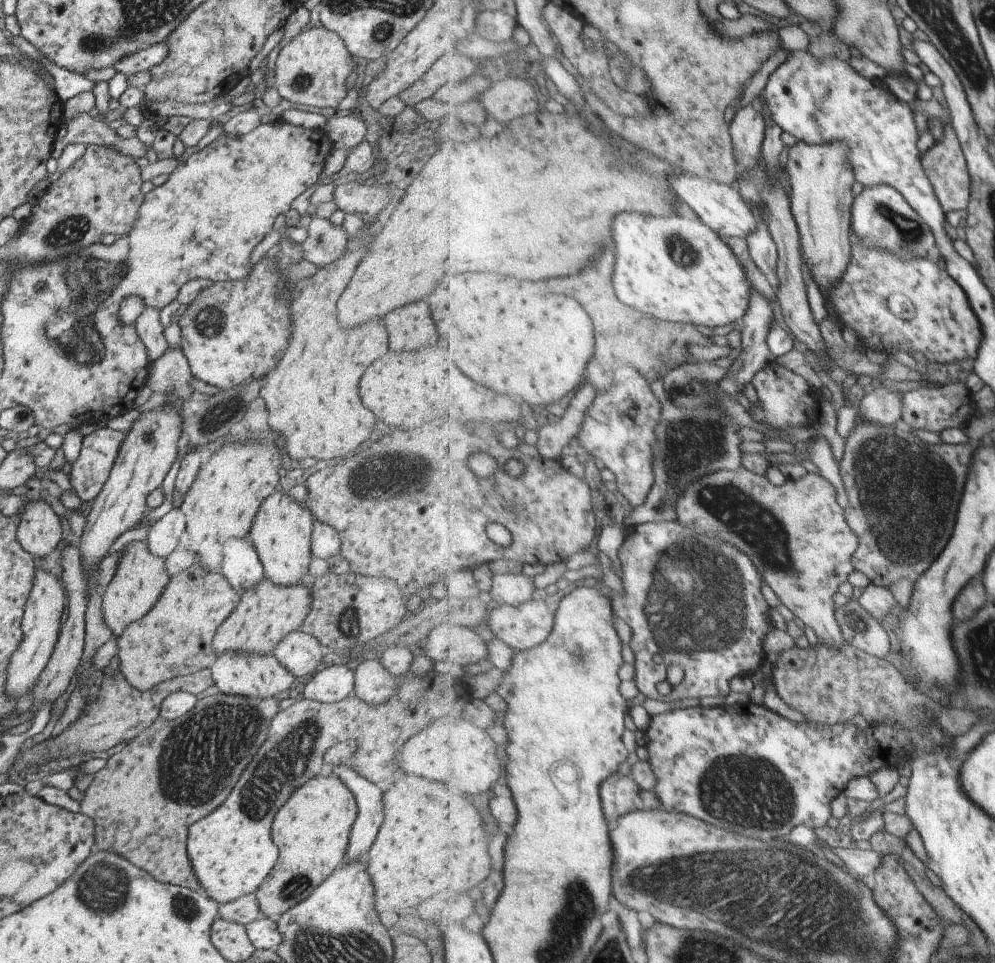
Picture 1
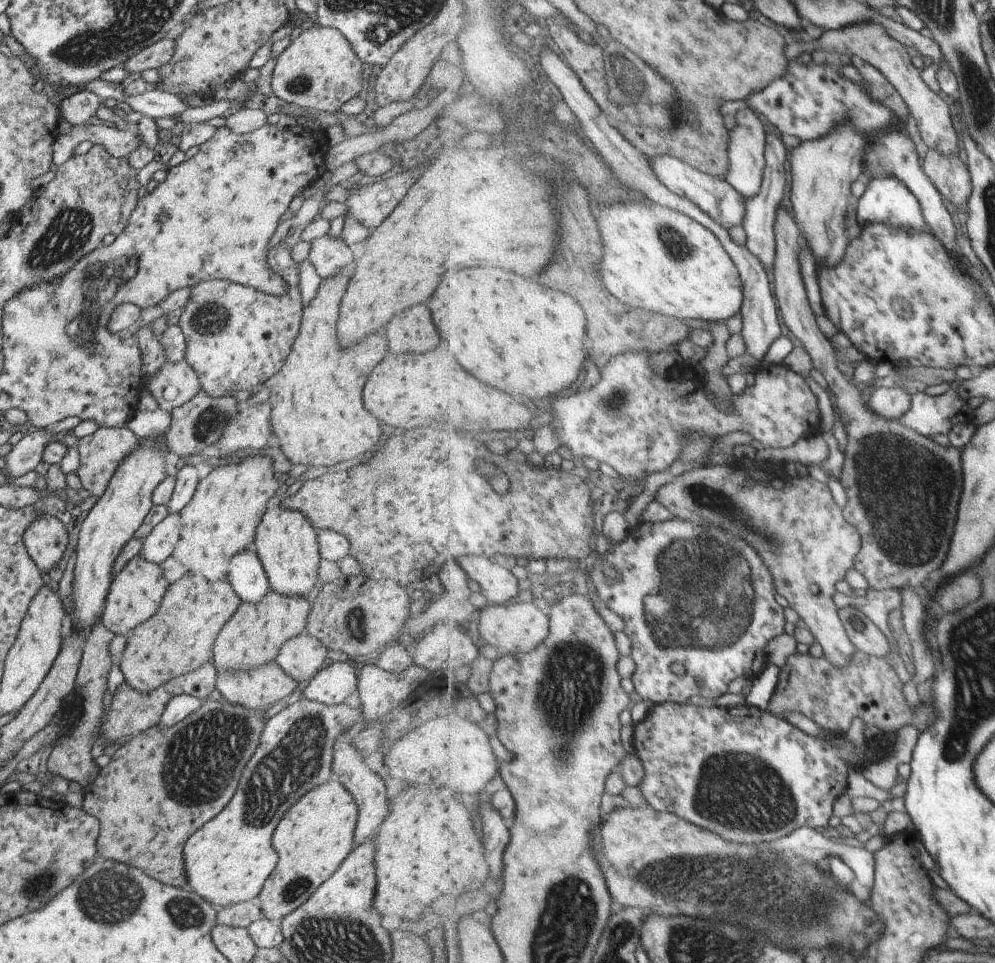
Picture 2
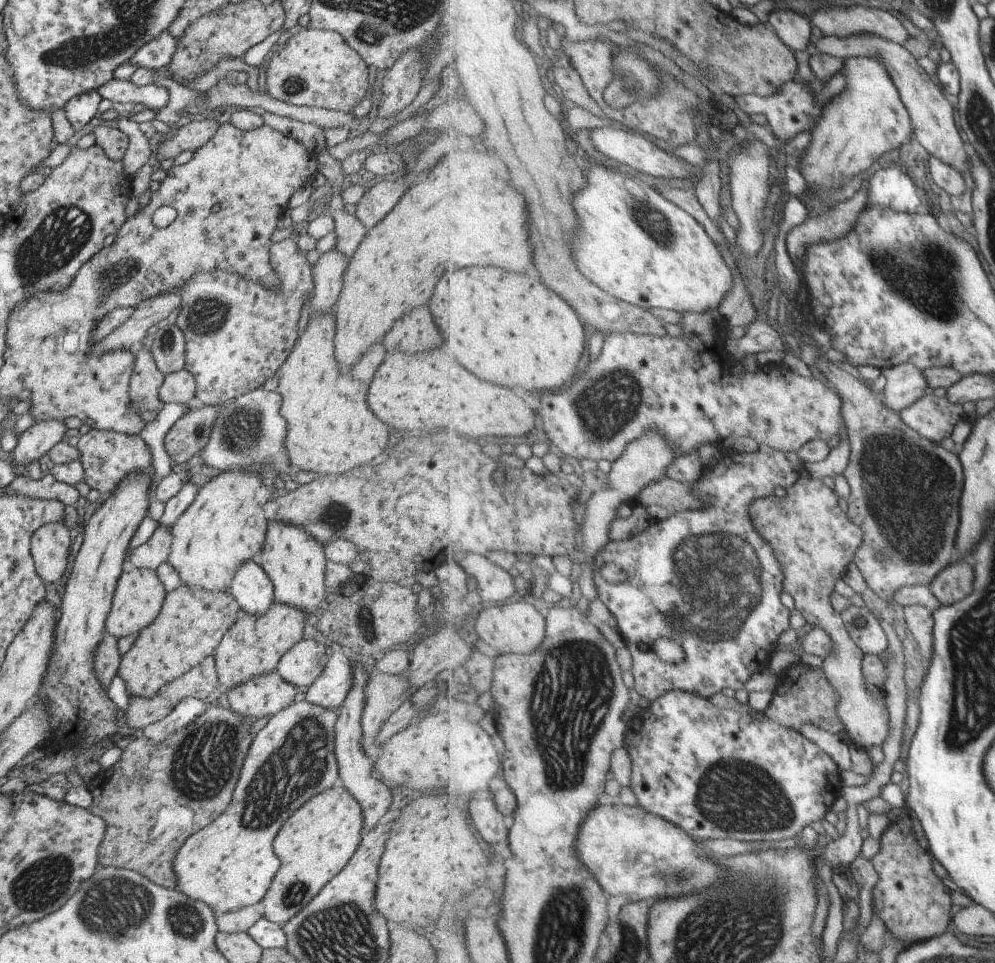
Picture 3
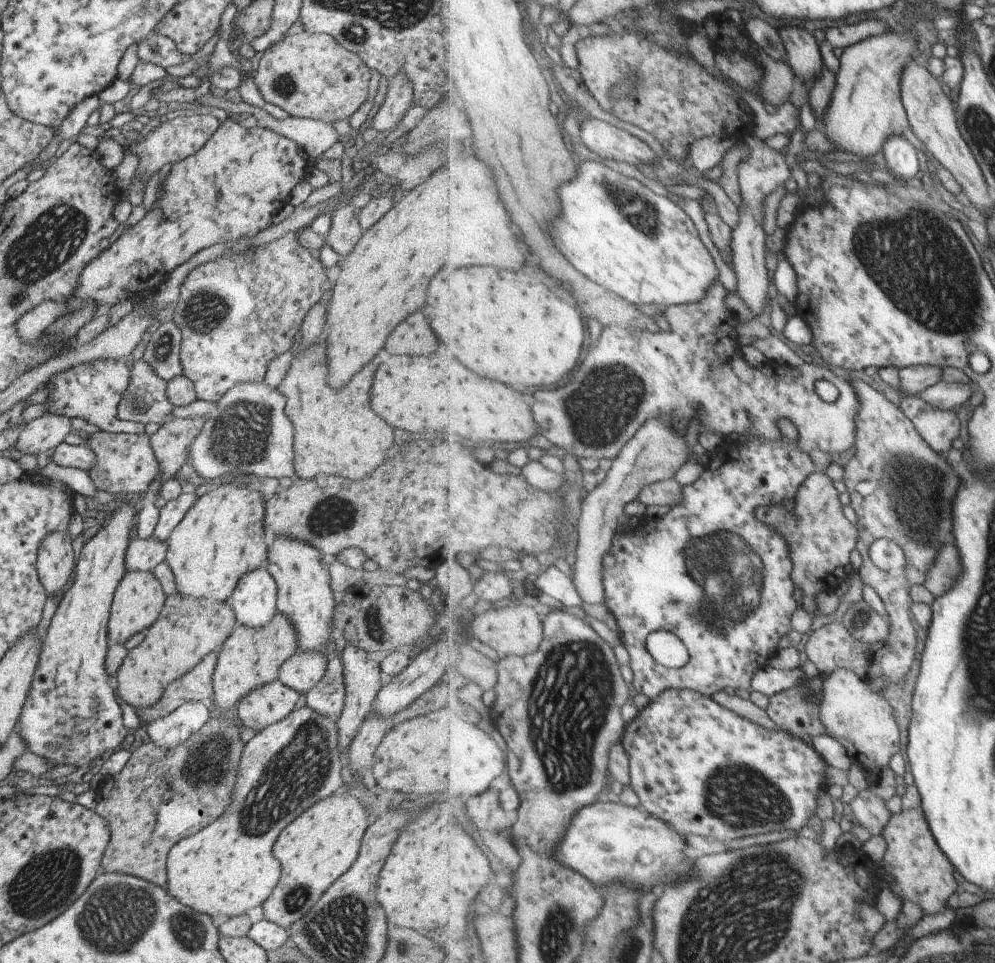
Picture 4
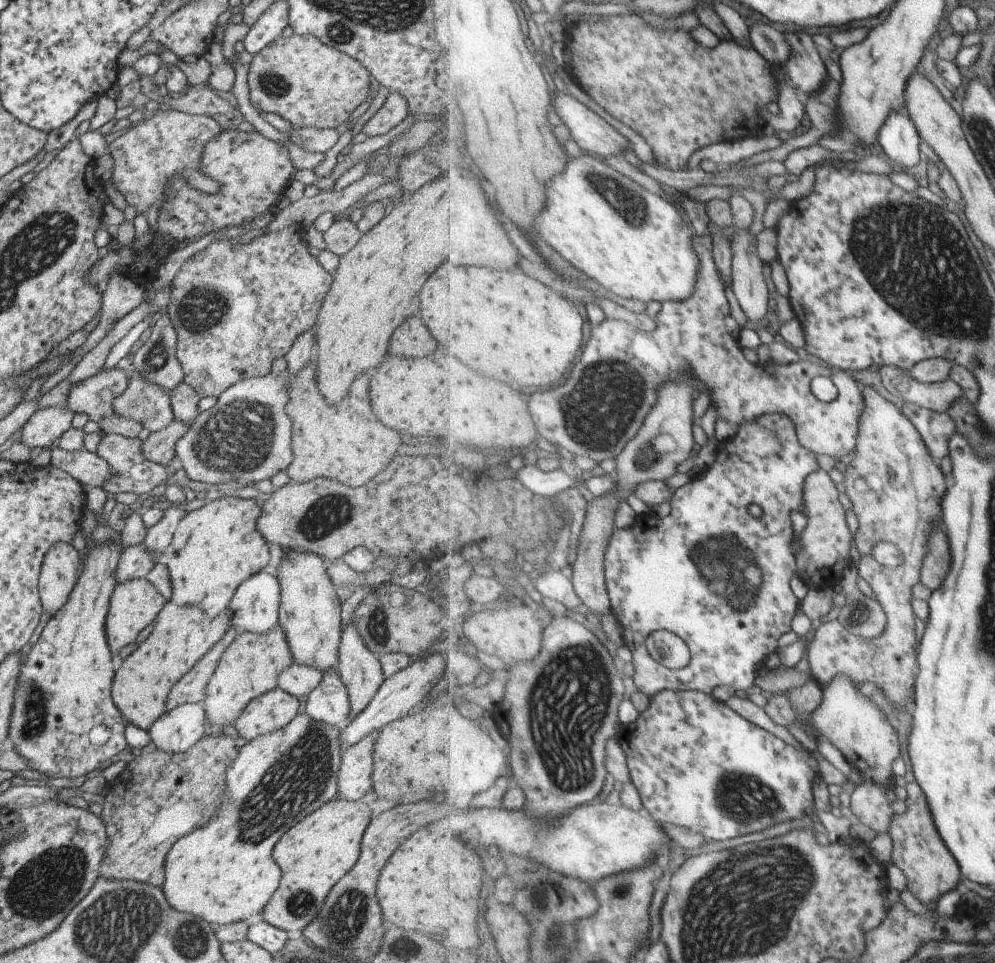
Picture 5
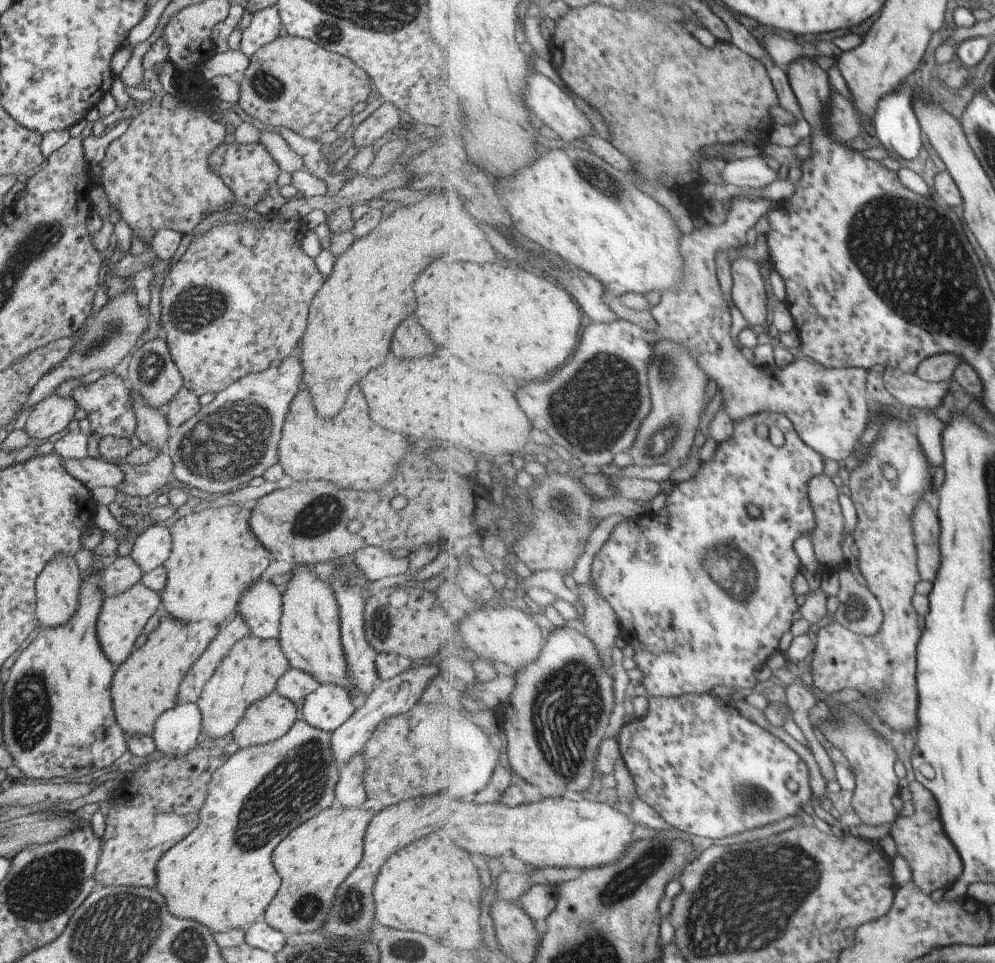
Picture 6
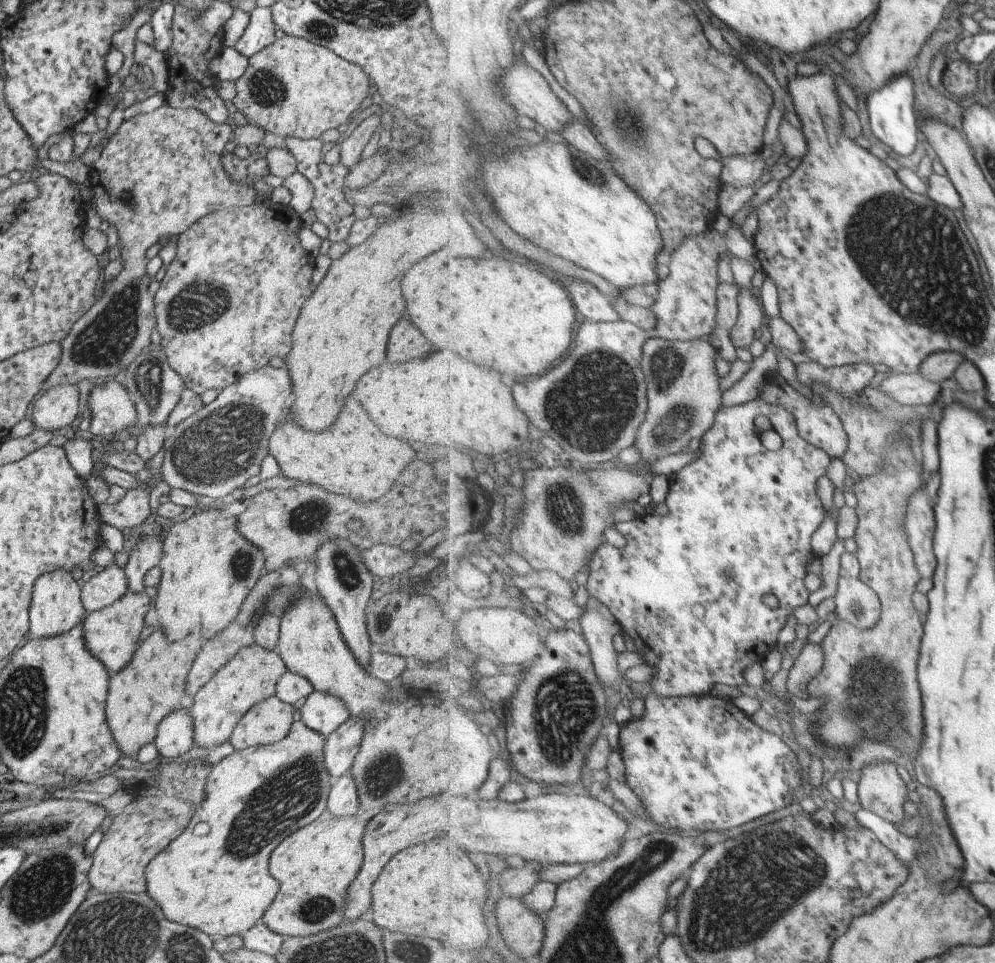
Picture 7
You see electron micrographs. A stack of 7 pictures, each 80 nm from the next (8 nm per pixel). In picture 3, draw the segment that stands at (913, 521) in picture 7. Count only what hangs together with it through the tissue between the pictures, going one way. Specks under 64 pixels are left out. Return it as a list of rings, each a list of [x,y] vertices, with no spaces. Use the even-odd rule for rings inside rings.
[[[955,560],[934,578],[930,587],[945,606],[957,604],[973,594],[973,582],[976,582],[973,566],[967,560]]]

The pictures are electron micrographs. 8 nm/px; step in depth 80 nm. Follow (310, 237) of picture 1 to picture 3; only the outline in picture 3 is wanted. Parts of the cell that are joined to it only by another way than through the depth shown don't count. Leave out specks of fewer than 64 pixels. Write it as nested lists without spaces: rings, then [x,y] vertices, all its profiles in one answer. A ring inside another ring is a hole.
[[[337,248],[319,252],[319,257],[312,264],[314,296],[311,312],[325,312],[337,300],[337,294],[341,290],[341,276],[348,260],[349,258]]]

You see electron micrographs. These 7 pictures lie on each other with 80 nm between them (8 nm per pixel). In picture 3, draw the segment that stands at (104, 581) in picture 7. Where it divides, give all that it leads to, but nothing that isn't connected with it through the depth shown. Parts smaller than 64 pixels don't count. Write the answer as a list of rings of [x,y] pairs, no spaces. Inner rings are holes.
[[[157,525],[147,541],[131,552],[126,565],[131,568],[144,568],[155,571],[161,563],[165,563],[168,559],[171,545],[171,528],[165,525]]]

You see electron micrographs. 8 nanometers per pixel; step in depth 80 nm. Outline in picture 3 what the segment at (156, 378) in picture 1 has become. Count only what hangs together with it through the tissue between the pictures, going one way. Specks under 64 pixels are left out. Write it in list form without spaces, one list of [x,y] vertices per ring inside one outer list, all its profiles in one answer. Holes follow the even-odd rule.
[[[181,367],[163,376],[161,386],[158,388],[158,399],[162,404],[175,403],[187,406],[194,401],[196,382],[187,369]]]

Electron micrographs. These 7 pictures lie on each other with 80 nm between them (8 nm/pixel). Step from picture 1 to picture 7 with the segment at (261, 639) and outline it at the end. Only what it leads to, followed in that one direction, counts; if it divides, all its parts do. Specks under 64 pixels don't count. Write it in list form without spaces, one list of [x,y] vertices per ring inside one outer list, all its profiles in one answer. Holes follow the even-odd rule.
[[[253,642],[250,645],[243,645],[237,652],[213,674],[195,694],[195,702],[191,706],[190,712],[192,723],[194,724],[193,738],[194,744],[205,748],[206,752],[227,741],[233,727],[241,720],[241,717],[255,703],[265,700],[274,695],[274,688],[277,679],[286,671],[285,663],[279,658],[275,648],[266,649]]]

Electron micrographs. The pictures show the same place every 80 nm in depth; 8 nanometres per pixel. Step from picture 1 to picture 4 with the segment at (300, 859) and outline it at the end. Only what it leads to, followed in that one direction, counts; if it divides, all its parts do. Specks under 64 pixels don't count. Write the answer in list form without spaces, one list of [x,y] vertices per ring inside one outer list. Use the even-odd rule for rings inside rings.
[[[344,789],[314,802],[307,807],[273,844],[273,856],[281,862],[280,877],[273,892],[262,902],[265,920],[275,922],[281,928],[291,926],[301,918],[323,890],[345,872],[357,856],[365,829],[373,820],[359,801]]]

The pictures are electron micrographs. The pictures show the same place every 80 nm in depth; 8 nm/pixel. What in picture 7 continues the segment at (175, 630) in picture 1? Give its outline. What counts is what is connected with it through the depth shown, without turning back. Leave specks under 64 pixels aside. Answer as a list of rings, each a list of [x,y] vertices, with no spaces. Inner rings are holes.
[[[199,629],[173,642],[161,630],[155,630],[138,642],[128,664],[110,676],[104,711],[120,755],[134,757],[141,746],[153,742],[157,723],[181,706],[183,682],[201,642],[205,642],[205,637]]]

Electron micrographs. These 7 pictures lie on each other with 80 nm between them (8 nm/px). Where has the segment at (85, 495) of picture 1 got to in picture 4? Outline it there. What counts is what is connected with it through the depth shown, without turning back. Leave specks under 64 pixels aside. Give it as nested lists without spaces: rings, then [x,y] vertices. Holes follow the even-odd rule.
[[[97,431],[83,439],[83,445],[94,454],[94,465],[88,470],[96,490],[109,494],[137,494],[145,492],[149,483],[159,473],[159,466],[150,447],[148,436]]]

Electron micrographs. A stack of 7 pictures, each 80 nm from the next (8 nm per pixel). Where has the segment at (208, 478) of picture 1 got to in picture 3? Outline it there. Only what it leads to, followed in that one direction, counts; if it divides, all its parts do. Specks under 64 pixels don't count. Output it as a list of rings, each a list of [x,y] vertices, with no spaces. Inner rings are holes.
[[[252,470],[221,471],[213,475],[208,482],[198,487],[193,502],[177,517],[171,526],[171,552],[166,560],[181,578],[183,584],[209,588],[209,591],[225,591],[229,581],[239,564],[251,559],[255,552],[260,551],[267,520],[263,517],[263,504],[271,498],[273,485],[263,484],[261,477]]]

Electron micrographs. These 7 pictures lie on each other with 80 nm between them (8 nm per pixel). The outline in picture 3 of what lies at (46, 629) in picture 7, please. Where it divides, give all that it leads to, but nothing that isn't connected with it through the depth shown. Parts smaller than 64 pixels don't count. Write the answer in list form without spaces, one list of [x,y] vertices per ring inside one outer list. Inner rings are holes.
[[[62,522],[45,523],[31,535],[29,550],[34,571],[42,580],[52,583],[63,581],[70,551],[69,529]]]

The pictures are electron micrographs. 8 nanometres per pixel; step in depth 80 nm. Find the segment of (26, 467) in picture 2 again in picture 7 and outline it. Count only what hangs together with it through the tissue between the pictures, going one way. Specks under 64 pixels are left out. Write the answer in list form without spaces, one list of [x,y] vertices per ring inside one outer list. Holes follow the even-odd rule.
[[[75,385],[53,387],[36,397],[31,408],[35,428],[59,430],[77,422],[79,396]]]

